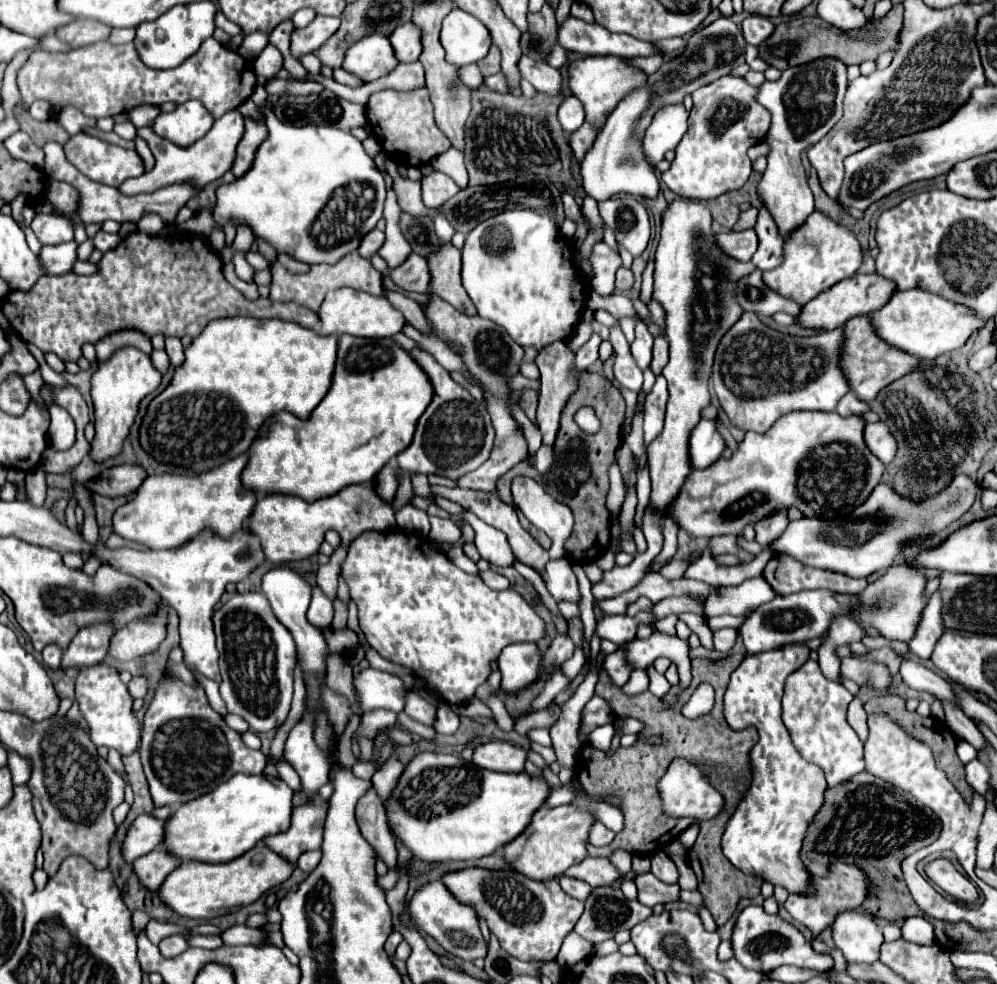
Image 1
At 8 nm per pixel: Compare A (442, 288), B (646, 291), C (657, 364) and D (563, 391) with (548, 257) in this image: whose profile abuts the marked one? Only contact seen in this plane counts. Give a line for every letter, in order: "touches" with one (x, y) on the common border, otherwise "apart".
A: touches (463, 285)
B: apart
C: apart
D: touches (550, 342)

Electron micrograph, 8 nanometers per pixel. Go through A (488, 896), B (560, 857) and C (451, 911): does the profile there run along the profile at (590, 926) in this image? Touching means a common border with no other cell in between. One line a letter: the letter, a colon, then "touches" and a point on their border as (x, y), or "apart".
A: touches (580, 916)
B: apart
C: apart

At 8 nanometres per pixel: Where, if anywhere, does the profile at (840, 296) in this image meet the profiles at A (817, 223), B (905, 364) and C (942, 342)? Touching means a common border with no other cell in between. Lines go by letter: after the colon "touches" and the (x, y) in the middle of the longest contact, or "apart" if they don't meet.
A: touches (829, 287)
B: touches (853, 317)
C: touches (884, 304)

